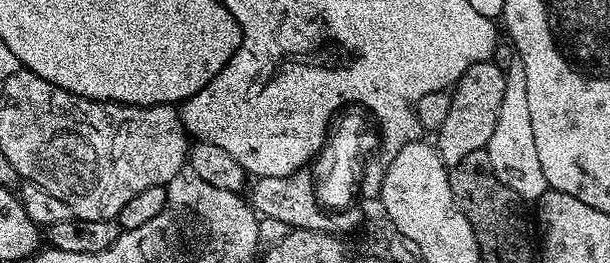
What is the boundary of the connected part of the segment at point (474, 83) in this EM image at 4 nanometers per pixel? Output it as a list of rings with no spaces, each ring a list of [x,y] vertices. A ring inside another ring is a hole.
[[[495,60],[473,64],[450,91],[449,114],[437,131],[437,149],[444,163],[454,164],[465,160],[473,152],[482,150],[490,142],[497,125],[498,114],[505,100],[507,74]]]

